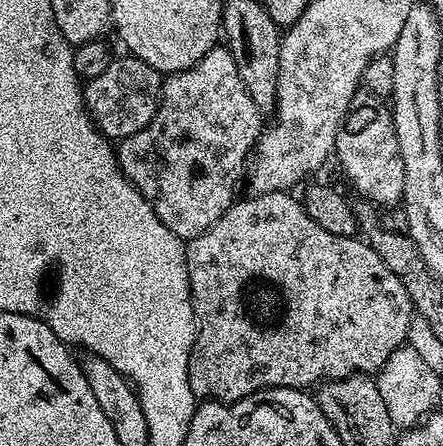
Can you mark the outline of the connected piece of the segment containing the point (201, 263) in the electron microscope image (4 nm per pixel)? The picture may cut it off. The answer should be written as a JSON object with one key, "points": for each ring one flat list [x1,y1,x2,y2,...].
{"points":[[287,190,254,195,250,199,239,198,231,203,230,208,208,230,185,244,190,302,194,304,196,320,194,348,188,361,188,381,195,397,209,397,214,401,232,403,235,399,243,399,267,387,310,389,310,386,313,388,327,379,343,379,355,373,377,373,397,347,407,342,412,304,400,277,377,256,366,241,320,229,320,225,308,217,301,202,295,196,293,199,292,195]]}

